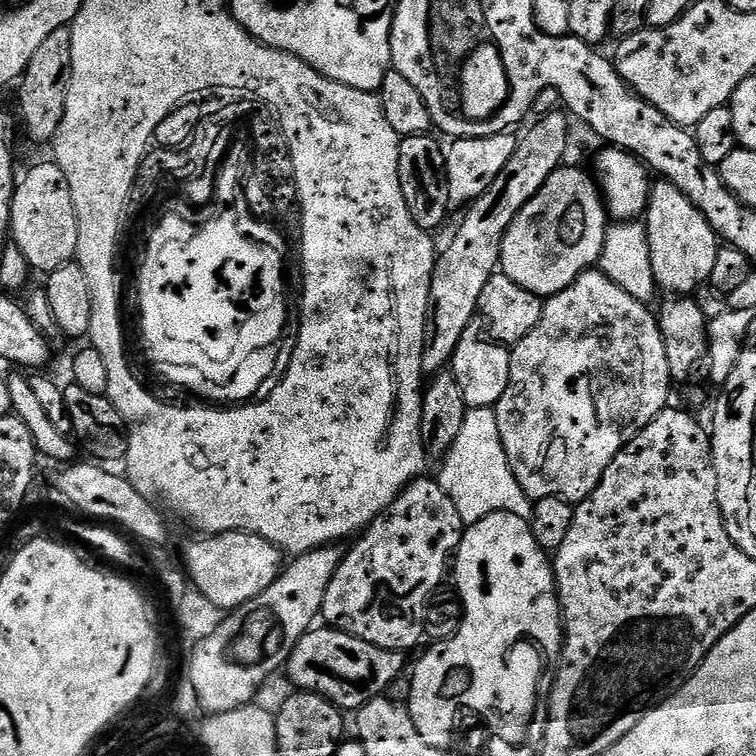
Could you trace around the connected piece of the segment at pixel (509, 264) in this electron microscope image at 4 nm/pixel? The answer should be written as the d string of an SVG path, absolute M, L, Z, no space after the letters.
M568 167L557 168L556 173L542 186L542 190L538 190L538 194L534 194L534 198L530 198L530 202L522 206L518 218L514 218L510 230L504 235L500 251L499 267L503 272L511 280L518 282L518 286L541 298L566 290L566 286L570 286L582 273L589 271L602 254L606 227L606 209L602 193L597 181L589 173L588 177L582 169Z

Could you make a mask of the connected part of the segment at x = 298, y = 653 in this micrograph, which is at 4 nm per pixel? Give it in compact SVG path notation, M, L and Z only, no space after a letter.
M316 626L297 640L286 663L286 671L288 670L288 680L293 684L293 689L318 694L341 710L357 710L372 699L384 696L388 687L405 675L404 659L405 653L379 648L362 638L339 632L337 628Z

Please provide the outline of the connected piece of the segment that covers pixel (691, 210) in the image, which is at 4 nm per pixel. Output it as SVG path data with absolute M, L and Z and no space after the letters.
M657 179L652 185L652 192L648 195L646 209L646 227L648 241L650 242L650 266L654 270L657 289L664 288L668 294L675 294L684 298L695 293L696 289L709 283L711 270L714 268L714 260L722 247L716 231L710 226L710 222L668 180Z

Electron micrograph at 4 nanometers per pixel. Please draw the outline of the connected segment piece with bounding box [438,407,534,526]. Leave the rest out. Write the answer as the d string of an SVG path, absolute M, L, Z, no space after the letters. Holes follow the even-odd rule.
M495 407L469 408L465 412L462 430L458 430L458 438L448 449L442 463L438 483L448 496L455 497L456 509L466 526L473 523L474 518L499 512L518 514L518 518L531 521L534 502L524 493L522 486L518 486L518 478L514 478L498 434ZM480 448L485 452L485 462L492 464L492 476L480 473Z

